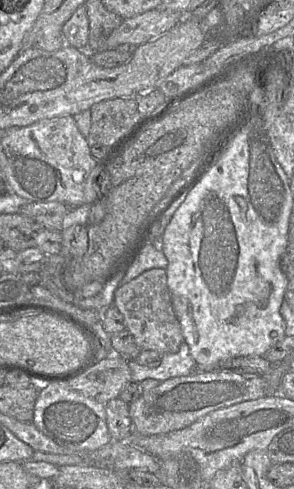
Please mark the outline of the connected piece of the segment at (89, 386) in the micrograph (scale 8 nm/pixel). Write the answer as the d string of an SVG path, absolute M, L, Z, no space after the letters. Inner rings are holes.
M111 355L71 380L69 386L103 405L118 398L123 388L132 382L129 360Z

